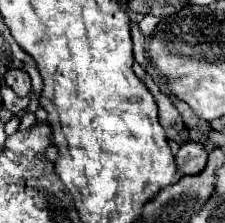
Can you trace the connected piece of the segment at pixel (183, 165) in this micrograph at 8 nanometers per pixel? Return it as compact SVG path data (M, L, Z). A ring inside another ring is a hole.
M188 141L180 147L178 155L176 155L176 167L178 167L178 175L196 175L204 169L206 165L206 149L202 143L194 143Z

